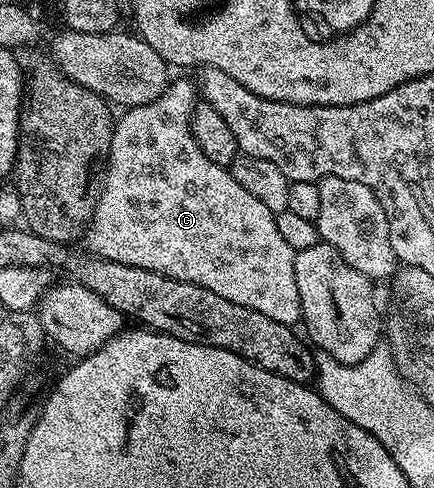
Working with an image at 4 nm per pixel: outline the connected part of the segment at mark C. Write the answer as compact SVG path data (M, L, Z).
M183 77L180 81L172 80L167 90L153 103L144 105L132 105L126 110L127 113L115 122L115 130L111 136L111 150L105 162L105 172L101 177L101 188L99 191L99 202L95 204L95 210L91 216L91 223L85 230L86 248L94 256L104 257L113 263L125 263L129 267L141 267L145 271L157 271L166 277L181 279L185 283L197 283L201 287L209 287L216 295L222 295L229 299L229 303L237 303L241 307L249 307L249 311L261 311L261 315L269 315L269 319L277 319L277 323L290 325L292 327L300 324L303 312L301 311L301 294L297 291L297 275L295 274L295 249L285 243L285 239L277 232L275 214L261 203L237 179L233 179L230 168L213 163L201 151L197 139L191 130L191 116L197 104L197 85L194 80Z

